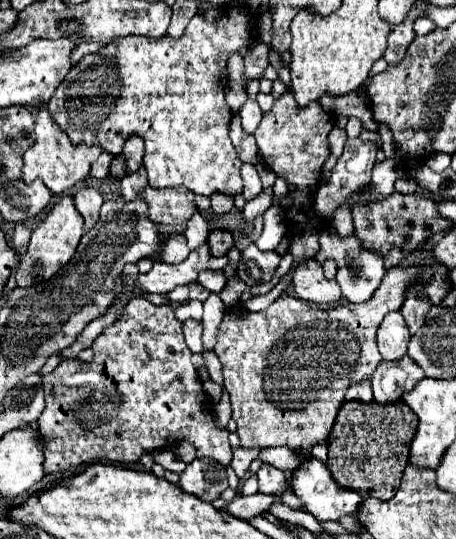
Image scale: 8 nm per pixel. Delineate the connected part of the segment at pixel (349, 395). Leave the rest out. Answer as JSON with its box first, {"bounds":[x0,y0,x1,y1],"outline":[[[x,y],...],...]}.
{"bounds":[345,381,373,403],"outline":[[[369,381],[351,385],[351,389],[347,389],[347,393],[345,393],[345,401],[371,403],[371,399],[373,399],[373,393],[371,393],[371,383],[369,383]]]}

